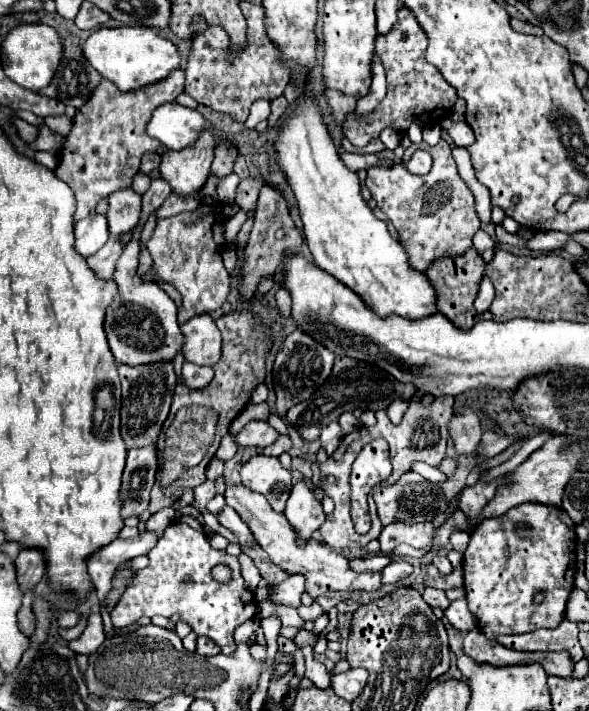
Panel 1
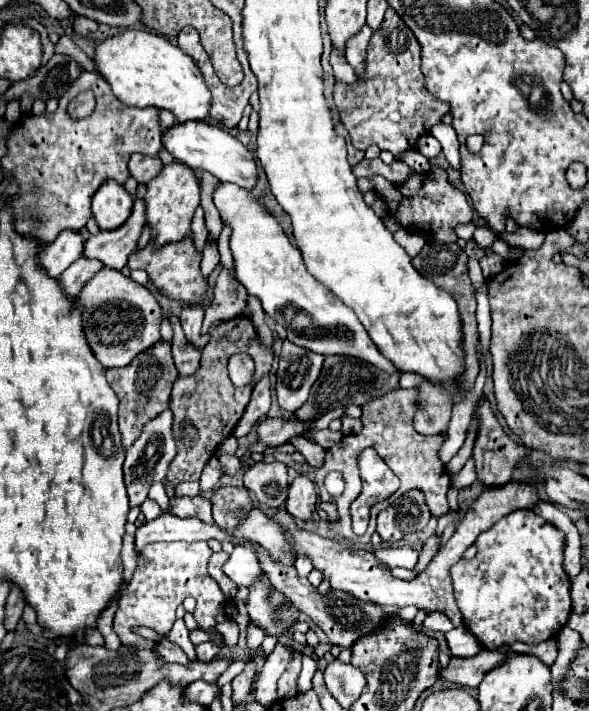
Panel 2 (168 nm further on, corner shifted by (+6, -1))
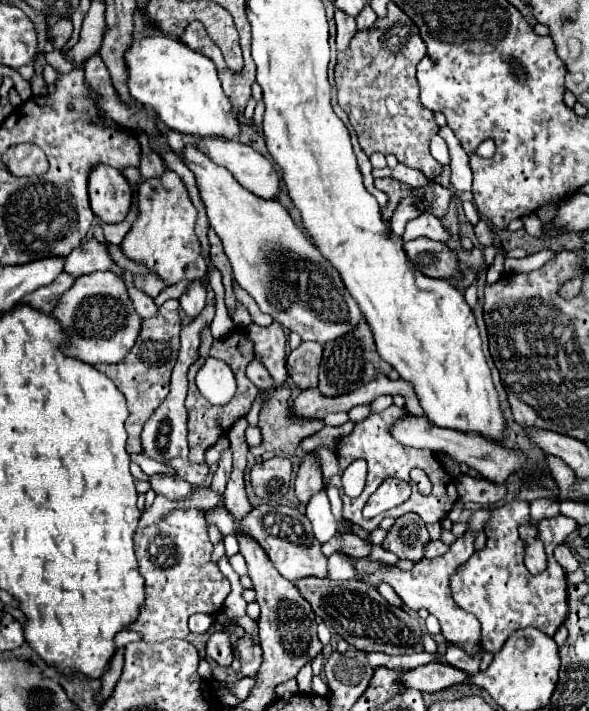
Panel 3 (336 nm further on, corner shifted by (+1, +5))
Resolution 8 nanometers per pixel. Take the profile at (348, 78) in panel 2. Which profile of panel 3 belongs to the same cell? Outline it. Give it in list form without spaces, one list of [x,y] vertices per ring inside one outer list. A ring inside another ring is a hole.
[[[335,8],[335,22],[337,22],[337,50],[341,52],[341,50],[347,48],[347,44],[355,36],[357,24],[355,24],[355,18],[353,16],[345,14],[339,8]]]

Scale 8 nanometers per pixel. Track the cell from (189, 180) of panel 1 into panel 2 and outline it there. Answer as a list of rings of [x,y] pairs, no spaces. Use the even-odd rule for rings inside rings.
[[[172,162],[162,168],[162,172],[148,182],[148,194],[144,196],[146,202],[146,222],[152,226],[152,238],[158,244],[182,240],[190,232],[190,220],[200,204],[200,178],[196,170],[182,164]]]

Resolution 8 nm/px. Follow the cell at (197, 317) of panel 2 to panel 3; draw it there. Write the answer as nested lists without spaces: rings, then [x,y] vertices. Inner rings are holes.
[[[193,280],[185,288],[179,302],[181,302],[181,308],[185,310],[187,316],[195,318],[195,316],[201,314],[201,310],[205,308],[205,294],[207,294],[207,290],[205,290],[205,284],[201,280]]]

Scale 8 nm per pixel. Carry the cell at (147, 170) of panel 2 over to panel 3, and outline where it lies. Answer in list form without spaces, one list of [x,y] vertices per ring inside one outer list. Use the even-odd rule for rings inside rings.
[[[143,146],[139,172],[141,172],[141,176],[143,176],[145,180],[147,180],[147,178],[159,178],[159,176],[165,172],[165,166],[163,166],[161,156],[159,156],[157,152],[153,152],[149,146]]]

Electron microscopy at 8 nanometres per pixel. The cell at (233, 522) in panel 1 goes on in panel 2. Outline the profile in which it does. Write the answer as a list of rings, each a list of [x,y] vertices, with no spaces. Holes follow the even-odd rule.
[[[200,496],[170,500],[170,510],[180,518],[202,518],[202,522],[214,522],[210,500]]]

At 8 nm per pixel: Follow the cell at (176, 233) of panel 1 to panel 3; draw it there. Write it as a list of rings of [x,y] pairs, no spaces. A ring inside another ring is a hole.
[[[147,274],[146,276],[134,275],[133,284],[135,284],[135,288],[139,288],[141,292],[145,292],[151,298],[155,298],[165,288],[165,284],[161,284],[161,280],[153,274]]]

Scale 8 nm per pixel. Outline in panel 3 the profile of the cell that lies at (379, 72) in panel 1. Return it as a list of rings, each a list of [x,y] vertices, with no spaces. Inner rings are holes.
[[[367,6],[367,8],[365,8],[363,12],[359,12],[359,16],[357,16],[357,28],[359,28],[359,30],[371,28],[375,20],[377,20],[377,14]]]

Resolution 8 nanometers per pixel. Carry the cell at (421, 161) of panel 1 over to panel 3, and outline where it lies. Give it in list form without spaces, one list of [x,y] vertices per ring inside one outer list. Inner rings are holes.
[[[397,164],[395,168],[381,168],[381,170],[373,170],[373,176],[375,178],[393,178],[393,180],[399,180],[403,184],[409,184],[413,188],[421,188],[421,186],[427,186],[429,180],[419,172],[419,170],[413,170],[405,164]]]

